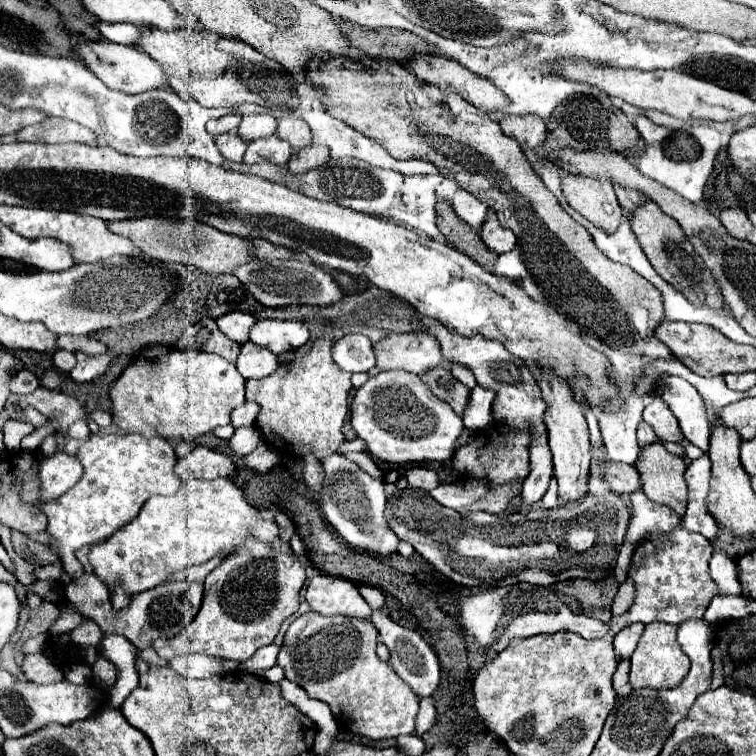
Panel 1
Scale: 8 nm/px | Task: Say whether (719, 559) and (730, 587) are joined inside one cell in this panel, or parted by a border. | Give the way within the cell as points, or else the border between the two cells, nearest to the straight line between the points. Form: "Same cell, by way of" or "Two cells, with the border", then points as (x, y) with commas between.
Same cell, by way of (722, 574)

